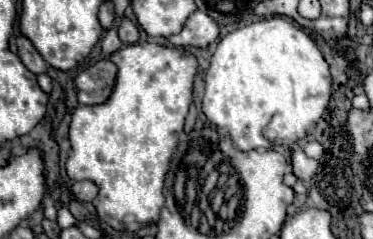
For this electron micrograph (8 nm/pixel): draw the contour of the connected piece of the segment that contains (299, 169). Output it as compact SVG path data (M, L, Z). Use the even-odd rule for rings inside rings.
M297 148L291 156L291 170L301 182L307 182L313 178L313 172L317 170L317 160L307 158L305 152L301 148Z

